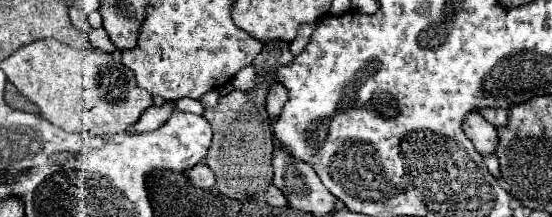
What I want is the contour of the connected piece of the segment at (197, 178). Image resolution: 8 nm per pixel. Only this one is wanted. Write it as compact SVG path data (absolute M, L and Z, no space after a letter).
M200 162L200 164L196 164L190 172L188 172L188 180L190 180L190 184L192 186L196 186L196 188L210 188L210 186L214 186L214 174L210 172L210 168L206 168L206 164L204 162Z

